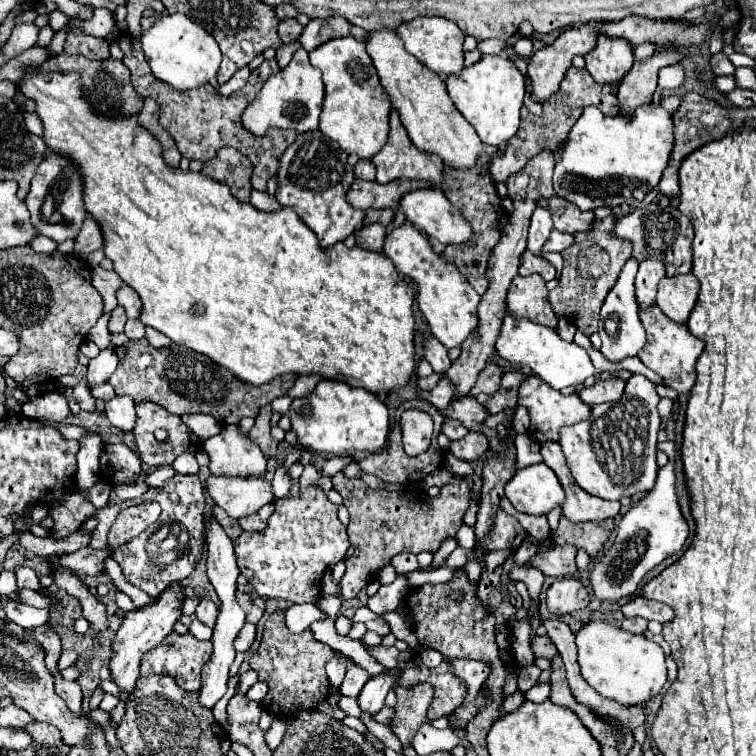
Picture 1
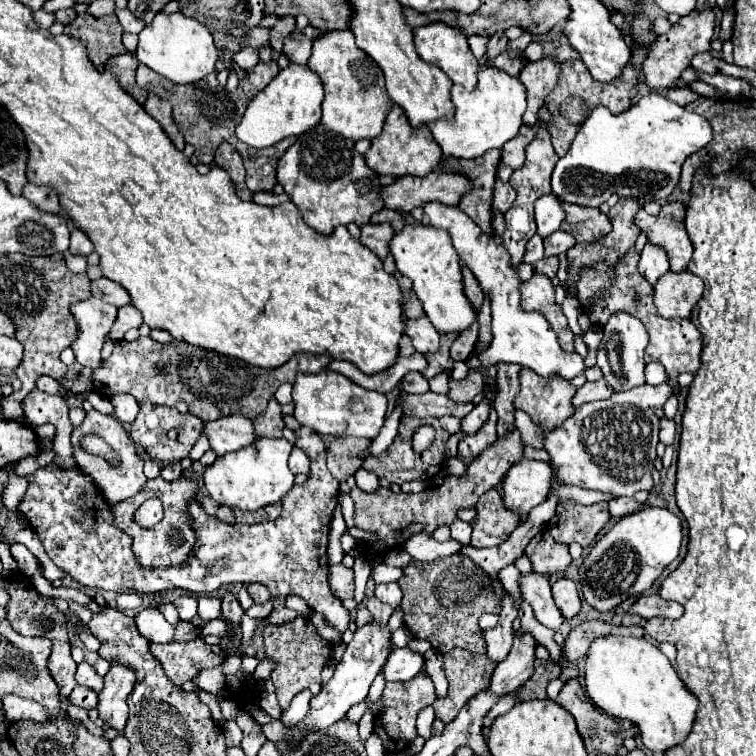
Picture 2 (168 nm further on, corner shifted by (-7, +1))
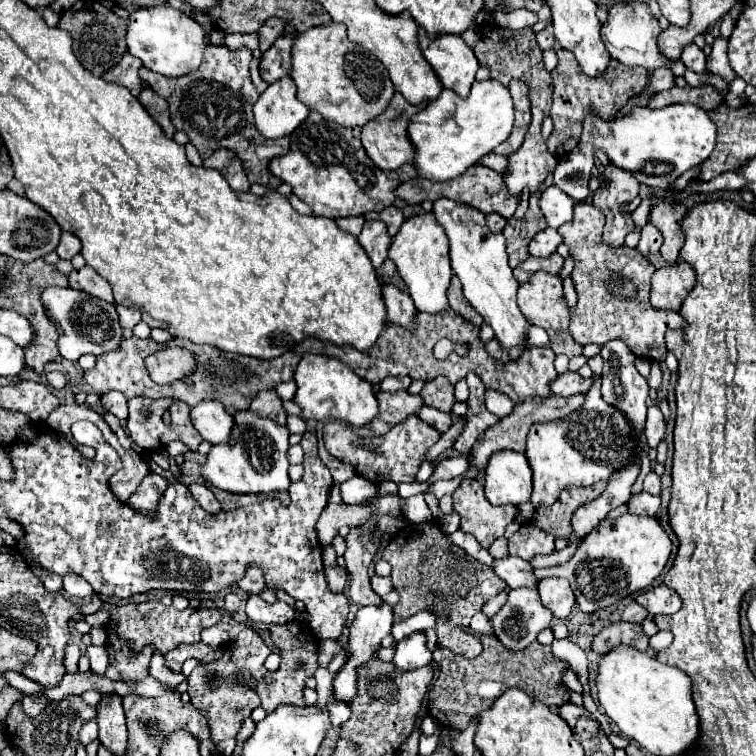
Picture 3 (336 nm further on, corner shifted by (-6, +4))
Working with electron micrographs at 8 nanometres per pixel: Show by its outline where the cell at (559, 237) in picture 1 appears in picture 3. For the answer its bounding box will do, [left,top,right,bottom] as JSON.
[528,227,562,257]

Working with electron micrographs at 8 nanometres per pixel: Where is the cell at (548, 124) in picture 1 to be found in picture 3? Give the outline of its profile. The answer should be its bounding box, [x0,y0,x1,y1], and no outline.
[548,49,648,157]

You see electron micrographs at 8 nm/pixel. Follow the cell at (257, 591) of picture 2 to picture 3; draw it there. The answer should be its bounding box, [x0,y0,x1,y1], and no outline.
[240,565,264,593]

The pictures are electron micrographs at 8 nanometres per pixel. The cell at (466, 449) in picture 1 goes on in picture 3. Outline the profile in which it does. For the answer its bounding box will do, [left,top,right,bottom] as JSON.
[454,373,498,453]

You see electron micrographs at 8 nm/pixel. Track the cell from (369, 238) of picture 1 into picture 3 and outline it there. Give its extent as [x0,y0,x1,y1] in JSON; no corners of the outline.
[358,221,390,269]

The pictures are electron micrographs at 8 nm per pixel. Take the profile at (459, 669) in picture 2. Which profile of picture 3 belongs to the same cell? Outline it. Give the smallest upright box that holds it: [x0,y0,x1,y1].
[428,627,570,731]

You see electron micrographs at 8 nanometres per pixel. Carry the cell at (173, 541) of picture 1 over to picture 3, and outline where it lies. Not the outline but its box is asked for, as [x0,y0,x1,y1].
[126,473,168,513]

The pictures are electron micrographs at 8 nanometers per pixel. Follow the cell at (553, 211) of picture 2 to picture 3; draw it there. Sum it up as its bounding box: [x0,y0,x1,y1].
[540,185,576,229]

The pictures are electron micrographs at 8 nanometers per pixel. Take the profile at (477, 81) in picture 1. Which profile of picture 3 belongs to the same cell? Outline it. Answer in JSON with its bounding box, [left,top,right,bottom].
[408,81,514,183]

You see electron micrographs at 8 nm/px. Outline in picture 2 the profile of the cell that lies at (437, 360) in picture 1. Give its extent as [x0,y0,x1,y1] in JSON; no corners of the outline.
[405,318,439,354]

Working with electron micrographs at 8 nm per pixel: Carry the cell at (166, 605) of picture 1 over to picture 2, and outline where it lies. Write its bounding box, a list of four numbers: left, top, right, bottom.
[99,662,133,734]

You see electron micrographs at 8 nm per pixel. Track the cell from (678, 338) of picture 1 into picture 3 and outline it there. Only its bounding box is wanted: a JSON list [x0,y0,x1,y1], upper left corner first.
[558,203,686,361]

